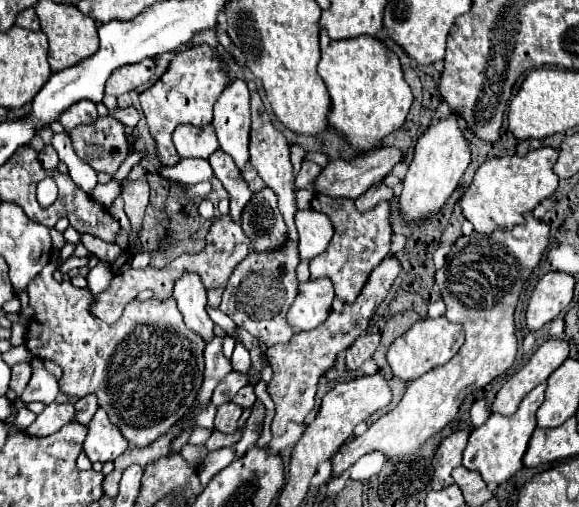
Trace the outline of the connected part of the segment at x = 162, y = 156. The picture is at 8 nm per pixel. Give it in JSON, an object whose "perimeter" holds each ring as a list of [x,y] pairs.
{"perimeter":[[[199,45],[185,49],[175,55],[165,75],[147,91],[141,93],[141,109],[147,117],[151,135],[157,143],[157,157],[163,167],[173,167],[181,161],[177,155],[171,135],[179,125],[179,119],[213,119],[213,105],[217,103],[221,91],[229,85],[231,77],[221,69],[215,51],[209,45]]]}

